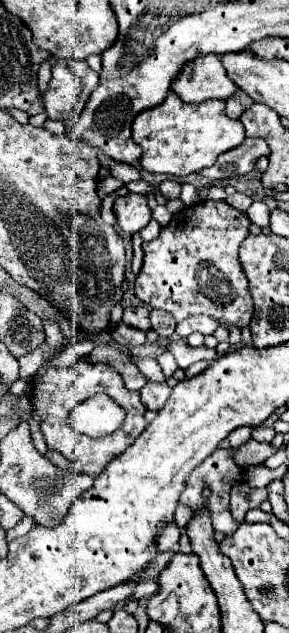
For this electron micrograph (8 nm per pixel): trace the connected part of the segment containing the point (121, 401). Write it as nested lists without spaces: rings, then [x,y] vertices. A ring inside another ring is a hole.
[[[88,355],[80,357],[74,365],[70,367],[48,367],[38,381],[32,383],[32,393],[30,393],[30,401],[34,405],[34,409],[38,411],[42,423],[42,433],[46,439],[46,445],[58,453],[62,453],[68,463],[72,465],[72,471],[76,473],[86,473],[86,475],[98,475],[114,457],[118,457],[144,429],[146,429],[146,409],[140,401],[140,395],[136,391],[128,391],[120,373],[108,365],[108,363],[92,363]],[[94,393],[106,393],[112,401],[116,401],[124,411],[124,423],[118,431],[114,431],[112,435],[100,437],[100,439],[92,439],[88,435],[80,435],[72,429],[68,417],[72,413],[72,409],[86,401],[88,397],[92,397]]]

